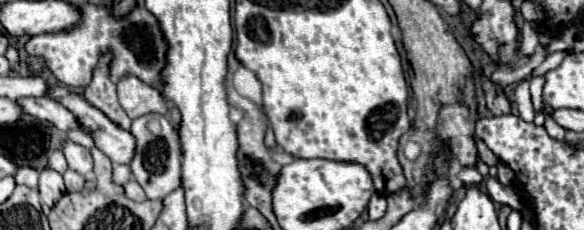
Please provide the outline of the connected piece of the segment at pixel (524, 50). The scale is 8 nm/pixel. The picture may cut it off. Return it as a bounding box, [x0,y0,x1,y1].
[519,22,539,58]

